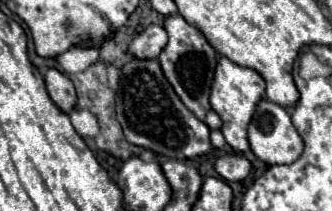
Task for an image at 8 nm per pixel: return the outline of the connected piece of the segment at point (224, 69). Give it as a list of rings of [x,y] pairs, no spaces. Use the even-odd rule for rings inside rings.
[[[221,56],[217,66],[215,66],[215,76],[213,76],[213,84],[211,84],[211,108],[219,114],[221,122],[223,122],[223,136],[227,140],[227,144],[235,150],[235,152],[247,152],[249,150],[249,140],[247,140],[247,124],[253,118],[255,106],[257,102],[263,98],[265,94],[265,80],[251,68],[243,68],[237,66],[235,62],[231,62],[229,58]]]

